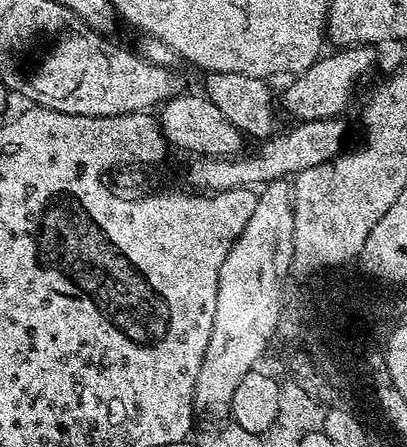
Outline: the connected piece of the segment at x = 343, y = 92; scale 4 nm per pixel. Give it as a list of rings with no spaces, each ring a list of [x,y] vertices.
[[[352,45],[320,56],[308,69],[294,78],[295,81],[283,93],[283,109],[296,122],[313,119],[329,119],[346,114],[355,97],[355,80],[375,65],[376,46]]]

